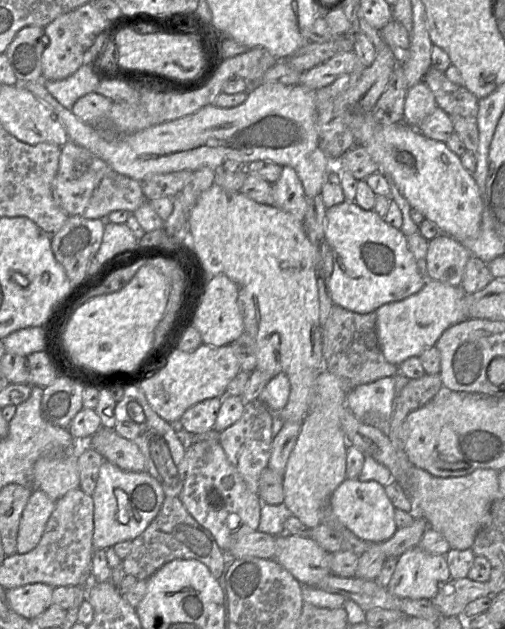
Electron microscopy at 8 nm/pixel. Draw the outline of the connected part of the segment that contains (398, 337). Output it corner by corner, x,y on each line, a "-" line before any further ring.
428,279
417,293
379,307
375,311
376,334
386,361
399,366
410,357
419,357
426,349
435,346
447,328
468,319
465,295
461,287

